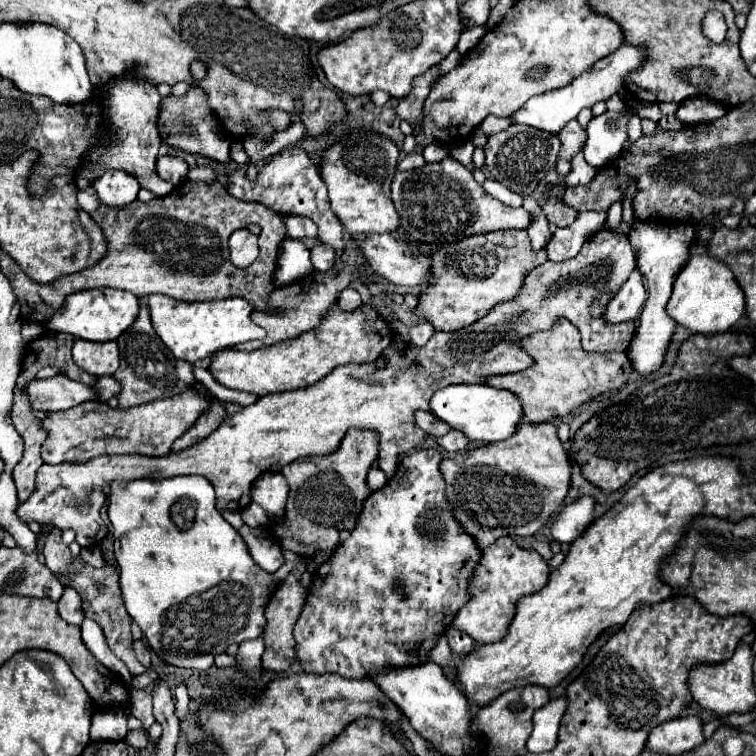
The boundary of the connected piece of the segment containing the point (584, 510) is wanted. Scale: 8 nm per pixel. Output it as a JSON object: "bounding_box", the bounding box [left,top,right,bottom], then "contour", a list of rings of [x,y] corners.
{"bounding_box":[550,496,596,542],"contour":[[[580,496],[572,504],[566,504],[556,520],[550,524],[550,534],[556,542],[574,542],[594,520],[596,502],[590,496]]]}

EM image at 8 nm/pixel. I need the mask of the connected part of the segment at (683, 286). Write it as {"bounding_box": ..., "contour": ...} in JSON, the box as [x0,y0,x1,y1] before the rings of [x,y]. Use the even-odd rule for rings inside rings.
{"bounding_box":[666,254,744,336],"contour":[[[698,254],[692,256],[690,262],[676,276],[674,292],[668,300],[666,310],[670,318],[678,326],[684,326],[688,332],[712,336],[712,334],[728,332],[732,324],[736,324],[736,320],[744,316],[744,292],[736,284],[730,268],[724,262],[708,254]]]}

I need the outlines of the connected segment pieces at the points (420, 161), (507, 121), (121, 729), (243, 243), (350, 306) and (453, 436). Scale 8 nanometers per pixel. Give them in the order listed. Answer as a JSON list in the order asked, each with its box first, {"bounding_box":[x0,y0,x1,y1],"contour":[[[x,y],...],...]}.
[{"bounding_box":[398,152,426,170],"contour":[[[412,152],[412,154],[406,154],[402,158],[402,162],[398,164],[398,170],[414,170],[414,168],[420,168],[424,164],[426,164],[426,160],[422,158],[422,154],[420,152]]]},{"bounding_box":[478,116,512,136],"contour":[[[488,116],[480,126],[478,126],[478,132],[484,132],[486,136],[490,134],[496,134],[496,132],[502,132],[506,130],[506,126],[512,124],[512,118],[498,118],[498,116]]]},{"bounding_box":[90,706,130,740],"contour":[[[116,706],[116,710],[96,710],[92,718],[90,738],[92,740],[124,740],[128,732],[128,726],[126,726],[128,716],[130,716],[130,706]]]},{"bounding_box":[228,230,258,266],"contour":[[[236,230],[228,244],[234,266],[250,266],[258,258],[258,238],[248,230]]]},{"bounding_box":[336,292,362,312],"contour":[[[340,292],[338,294],[338,302],[336,302],[342,310],[346,310],[346,312],[352,312],[352,310],[356,310],[358,306],[362,306],[362,300],[360,300],[360,294],[358,292]]]},{"bounding_box":[436,430,470,452],"contour":[[[450,430],[448,434],[436,438],[436,444],[438,444],[440,448],[444,448],[446,452],[460,452],[460,450],[466,450],[466,448],[468,448],[470,440],[468,440],[466,436],[462,436],[460,432]]]}]

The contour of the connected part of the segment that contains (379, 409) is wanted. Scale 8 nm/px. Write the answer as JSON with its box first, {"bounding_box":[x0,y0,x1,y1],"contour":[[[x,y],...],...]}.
{"bounding_box":[16,230,636,546],"contour":[[[600,230],[590,240],[584,242],[584,248],[570,260],[564,262],[544,262],[542,266],[534,268],[524,278],[524,288],[512,302],[500,302],[500,306],[492,308],[484,318],[476,320],[472,326],[460,328],[456,332],[434,332],[426,346],[416,348],[408,346],[402,352],[394,350],[390,346],[382,358],[386,360],[384,370],[376,370],[376,364],[344,364],[332,370],[326,378],[316,382],[310,388],[304,390],[292,390],[292,392],[278,392],[258,398],[254,404],[242,408],[234,416],[224,418],[224,422],[218,426],[216,432],[212,432],[202,442],[196,442],[196,446],[190,446],[188,450],[180,452],[168,452],[166,456],[98,456],[88,462],[64,462],[64,464],[42,464],[36,472],[36,490],[26,502],[20,502],[16,508],[16,514],[24,522],[40,522],[46,526],[56,526],[60,530],[72,528],[76,532],[76,542],[86,546],[100,546],[100,542],[106,538],[108,528],[104,526],[100,518],[100,509],[105,501],[104,486],[110,486],[112,482],[130,482],[138,478],[172,478],[182,474],[200,474],[208,478],[216,490],[216,508],[220,512],[232,510],[240,512],[250,504],[250,486],[252,482],[264,474],[264,472],[280,472],[286,464],[294,462],[302,456],[320,456],[320,454],[332,454],[340,440],[344,438],[348,428],[374,428],[380,432],[382,448],[380,448],[380,468],[386,472],[386,478],[392,478],[398,466],[398,456],[416,448],[424,442],[424,430],[416,428],[414,424],[414,410],[428,410],[428,402],[432,398],[432,392],[448,386],[448,384],[462,384],[462,382],[484,382],[490,374],[510,374],[526,370],[532,364],[532,358],[516,346],[516,338],[522,338],[526,334],[532,334],[536,330],[548,330],[556,320],[562,316],[568,318],[582,334],[582,348],[586,352],[614,352],[614,350],[626,350],[632,336],[634,336],[634,322],[622,322],[622,324],[606,324],[604,318],[592,318],[590,316],[590,304],[600,292],[612,292],[616,294],[620,286],[626,282],[630,272],[636,268],[634,252],[628,244],[626,234],[614,234],[612,230]]]}

